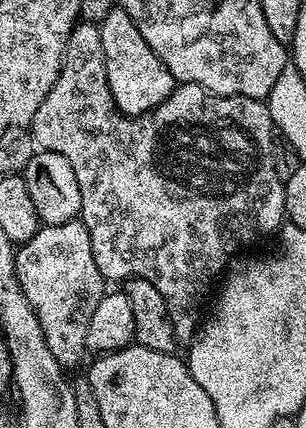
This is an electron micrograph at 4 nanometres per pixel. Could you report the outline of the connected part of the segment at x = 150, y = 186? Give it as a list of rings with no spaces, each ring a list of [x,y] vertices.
[[[77,22],[75,29],[70,33],[64,50],[64,60],[58,73],[58,81],[54,81],[54,89],[46,93],[46,101],[38,105],[38,113],[34,113],[30,134],[37,148],[62,153],[62,157],[70,161],[74,169],[74,177],[78,177],[78,189],[82,189],[82,205],[78,218],[90,233],[94,261],[104,274],[105,280],[127,281],[135,277],[150,281],[166,301],[166,309],[170,313],[170,321],[174,325],[177,340],[188,341],[195,336],[202,319],[200,306],[203,305],[208,290],[210,295],[218,276],[239,252],[236,250],[246,246],[247,243],[256,243],[267,235],[275,236],[285,222],[284,181],[279,180],[278,174],[275,173],[274,137],[272,137],[274,128],[267,102],[241,95],[214,95],[211,91],[204,91],[196,83],[180,83],[170,93],[170,97],[166,97],[166,101],[162,101],[162,105],[158,105],[153,111],[135,117],[124,115],[117,109],[114,97],[110,93],[110,85],[106,81],[106,57],[102,57],[102,37],[99,26],[95,23]]]

